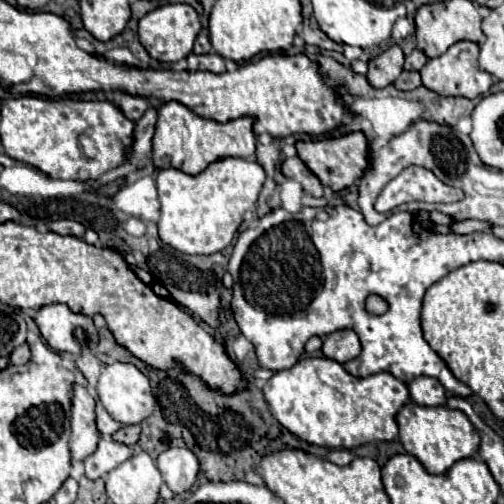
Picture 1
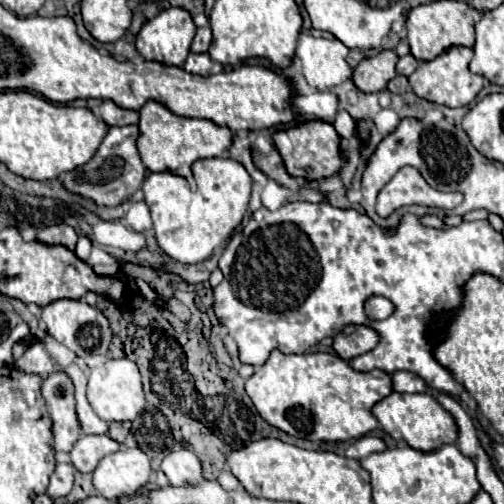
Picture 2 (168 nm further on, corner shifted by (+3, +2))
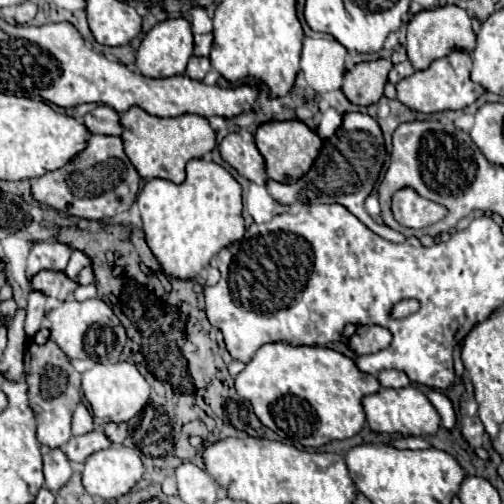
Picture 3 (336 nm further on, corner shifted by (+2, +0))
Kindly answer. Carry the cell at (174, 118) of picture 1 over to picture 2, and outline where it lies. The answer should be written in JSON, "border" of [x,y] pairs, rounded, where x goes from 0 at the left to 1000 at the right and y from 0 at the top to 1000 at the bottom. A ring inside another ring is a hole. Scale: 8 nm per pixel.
{"border":[[[292,200],[276,216],[276,272],[272,272],[272,300],[280,308],[284,327],[296,339],[335,339],[347,347],[383,359],[379,323],[407,312],[438,312],[458,292],[462,264],[454,252],[438,252],[415,236],[375,236],[351,232],[331,212],[312,200]]]}

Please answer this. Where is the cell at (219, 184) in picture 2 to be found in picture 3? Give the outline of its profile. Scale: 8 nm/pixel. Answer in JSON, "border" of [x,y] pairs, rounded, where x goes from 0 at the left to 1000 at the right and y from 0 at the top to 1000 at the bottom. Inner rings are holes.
{"border":[[[407,313],[377,315],[369,359],[357,367],[333,355],[290,359],[270,403],[282,427],[290,482],[321,522],[321,534],[341,550],[385,550],[440,490],[484,466],[476,363],[440,327]]]}

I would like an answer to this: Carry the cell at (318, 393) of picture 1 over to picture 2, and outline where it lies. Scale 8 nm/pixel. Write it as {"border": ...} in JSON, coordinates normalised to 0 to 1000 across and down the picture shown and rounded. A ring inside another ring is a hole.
{"border":[[[542,692],[526,724],[486,756],[486,776],[510,819],[569,863],[613,875],[692,875],[752,847],[736,808],[764,792],[780,768],[764,736],[712,740],[665,700],[565,704]]]}

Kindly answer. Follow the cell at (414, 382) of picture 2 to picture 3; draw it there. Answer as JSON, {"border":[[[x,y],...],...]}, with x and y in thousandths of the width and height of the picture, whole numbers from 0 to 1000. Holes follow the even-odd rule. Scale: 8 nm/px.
{"border":[[[754,736],[750,740],[750,756],[758,768],[778,768],[778,772],[798,772],[813,764],[813,752],[806,740],[798,736]]]}

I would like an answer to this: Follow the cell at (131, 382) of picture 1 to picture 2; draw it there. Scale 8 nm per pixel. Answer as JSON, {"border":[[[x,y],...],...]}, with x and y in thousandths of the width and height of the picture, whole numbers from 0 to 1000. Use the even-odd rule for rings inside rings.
{"border":[[[220,712],[200,728],[177,736],[173,792],[185,815],[212,839],[220,835],[264,835],[288,812],[288,784],[280,768],[280,740],[256,712]]]}

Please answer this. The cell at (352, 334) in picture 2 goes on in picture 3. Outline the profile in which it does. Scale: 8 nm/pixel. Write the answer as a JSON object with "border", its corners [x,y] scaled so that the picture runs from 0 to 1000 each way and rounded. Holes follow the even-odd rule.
{"border":[[[738,645],[738,649],[710,649],[706,661],[690,673],[694,692],[706,704],[730,704],[730,700],[750,700],[754,692],[770,688],[778,677],[778,665],[766,649],[754,645]]]}

